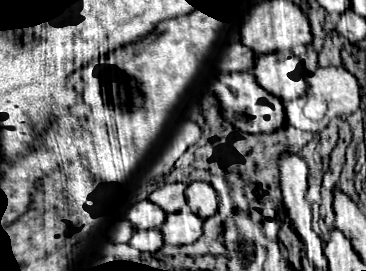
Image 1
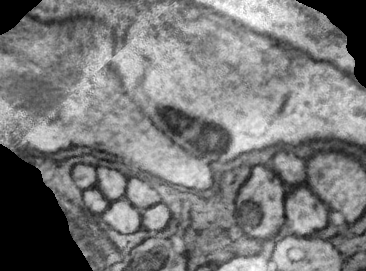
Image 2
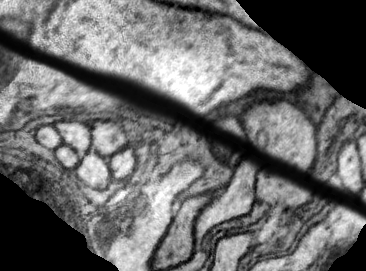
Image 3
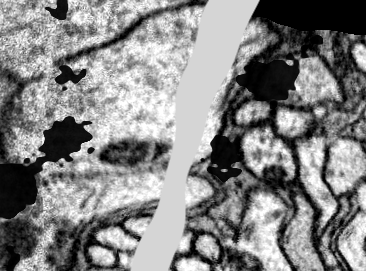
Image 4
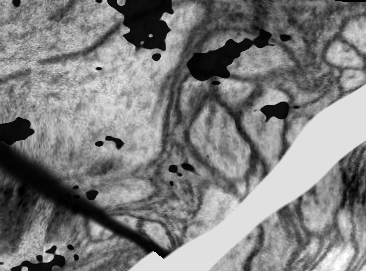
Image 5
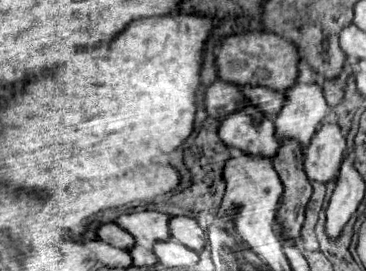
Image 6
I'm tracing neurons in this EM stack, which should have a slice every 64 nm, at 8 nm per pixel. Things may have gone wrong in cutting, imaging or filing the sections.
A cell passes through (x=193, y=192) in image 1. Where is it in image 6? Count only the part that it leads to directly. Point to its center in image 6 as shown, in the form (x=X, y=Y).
(x=188, y=231)

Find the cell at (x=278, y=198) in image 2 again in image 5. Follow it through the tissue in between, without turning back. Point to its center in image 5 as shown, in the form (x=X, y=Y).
(x=221, y=142)

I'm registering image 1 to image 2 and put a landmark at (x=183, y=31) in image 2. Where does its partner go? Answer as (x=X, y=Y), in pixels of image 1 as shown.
(x=91, y=102)

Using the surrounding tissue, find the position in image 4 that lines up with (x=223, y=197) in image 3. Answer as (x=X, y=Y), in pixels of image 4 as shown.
(x=313, y=215)

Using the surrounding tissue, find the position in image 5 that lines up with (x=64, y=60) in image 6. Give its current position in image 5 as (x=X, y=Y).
(x=33, y=63)

